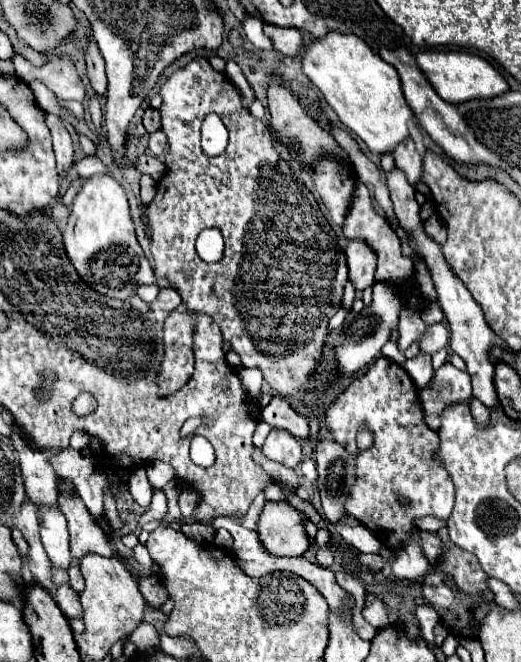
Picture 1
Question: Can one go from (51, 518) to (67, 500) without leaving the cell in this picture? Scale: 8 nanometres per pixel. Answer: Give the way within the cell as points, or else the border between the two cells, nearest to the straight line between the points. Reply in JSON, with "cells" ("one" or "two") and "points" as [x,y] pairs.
{"cells":"two","points":[[56,504],[60,507],[61,513],[66,517],[67,520],[70,550],[73,559]]}

